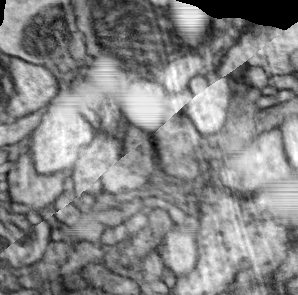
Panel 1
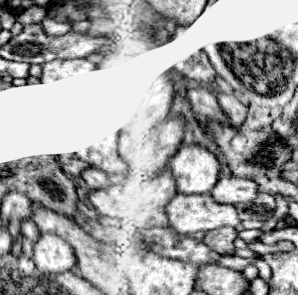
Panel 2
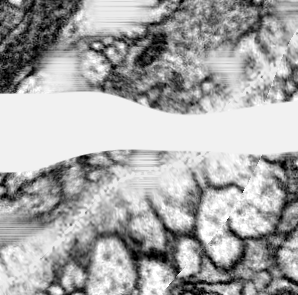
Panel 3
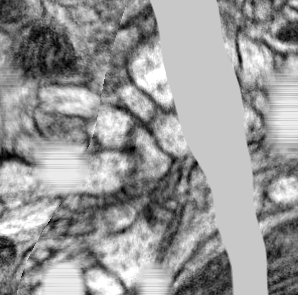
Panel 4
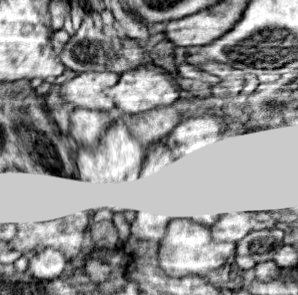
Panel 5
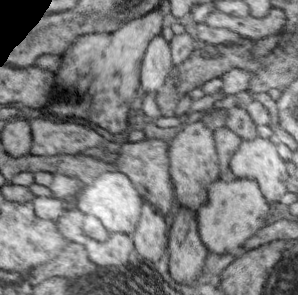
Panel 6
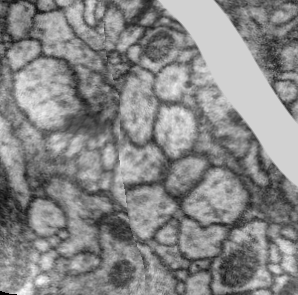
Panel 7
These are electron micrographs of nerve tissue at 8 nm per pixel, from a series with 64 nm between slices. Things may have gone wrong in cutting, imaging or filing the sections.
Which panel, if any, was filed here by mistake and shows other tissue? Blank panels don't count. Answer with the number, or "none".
none

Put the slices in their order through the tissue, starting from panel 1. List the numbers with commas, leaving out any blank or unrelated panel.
1, 6, 3, 4, 2, 7, 5

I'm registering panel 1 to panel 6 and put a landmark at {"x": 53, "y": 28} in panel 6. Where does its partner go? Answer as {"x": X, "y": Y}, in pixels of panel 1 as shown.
{"x": 297, "y": 262}

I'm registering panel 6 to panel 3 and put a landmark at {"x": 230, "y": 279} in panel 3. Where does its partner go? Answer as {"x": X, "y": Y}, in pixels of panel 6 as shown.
{"x": 178, "y": 280}

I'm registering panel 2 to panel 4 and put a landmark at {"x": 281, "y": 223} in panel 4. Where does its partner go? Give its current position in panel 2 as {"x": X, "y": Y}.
{"x": 58, "y": 285}

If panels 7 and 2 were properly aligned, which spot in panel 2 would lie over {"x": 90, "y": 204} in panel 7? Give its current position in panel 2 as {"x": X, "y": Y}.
{"x": 75, "y": 222}

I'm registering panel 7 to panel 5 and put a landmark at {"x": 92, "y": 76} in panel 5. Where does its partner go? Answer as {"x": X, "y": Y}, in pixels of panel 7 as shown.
{"x": 213, "y": 246}

